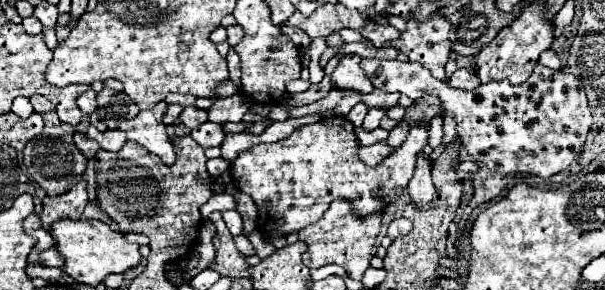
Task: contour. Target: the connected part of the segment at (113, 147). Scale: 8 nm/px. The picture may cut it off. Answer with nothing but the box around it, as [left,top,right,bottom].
[91,129,127,151]

